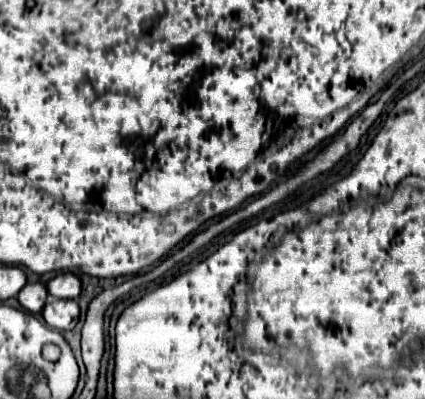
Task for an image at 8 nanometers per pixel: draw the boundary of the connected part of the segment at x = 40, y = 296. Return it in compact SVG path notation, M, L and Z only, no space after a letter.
M26 284L18 292L18 302L26 312L38 314L38 312L42 312L42 308L46 304L46 296L48 296L48 292L46 292L44 284Z

